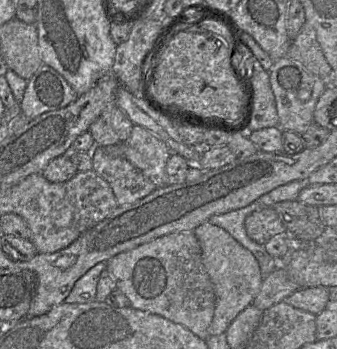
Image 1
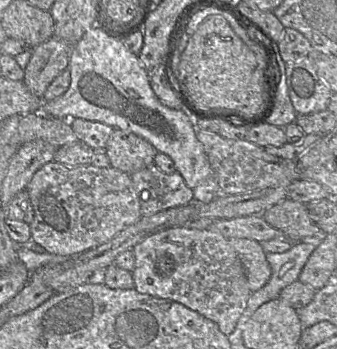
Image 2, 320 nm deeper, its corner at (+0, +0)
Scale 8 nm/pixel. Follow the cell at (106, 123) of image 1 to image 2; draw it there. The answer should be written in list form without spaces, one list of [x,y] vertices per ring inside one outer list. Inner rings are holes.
[[[114,129],[104,151],[112,167],[130,175],[154,164],[158,153],[148,140],[120,129]]]

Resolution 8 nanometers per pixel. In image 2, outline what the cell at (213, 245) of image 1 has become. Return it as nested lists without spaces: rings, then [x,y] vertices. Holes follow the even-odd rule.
[[[247,238],[228,241],[242,263],[250,291],[253,293],[261,289],[271,277],[271,267],[261,244]]]

